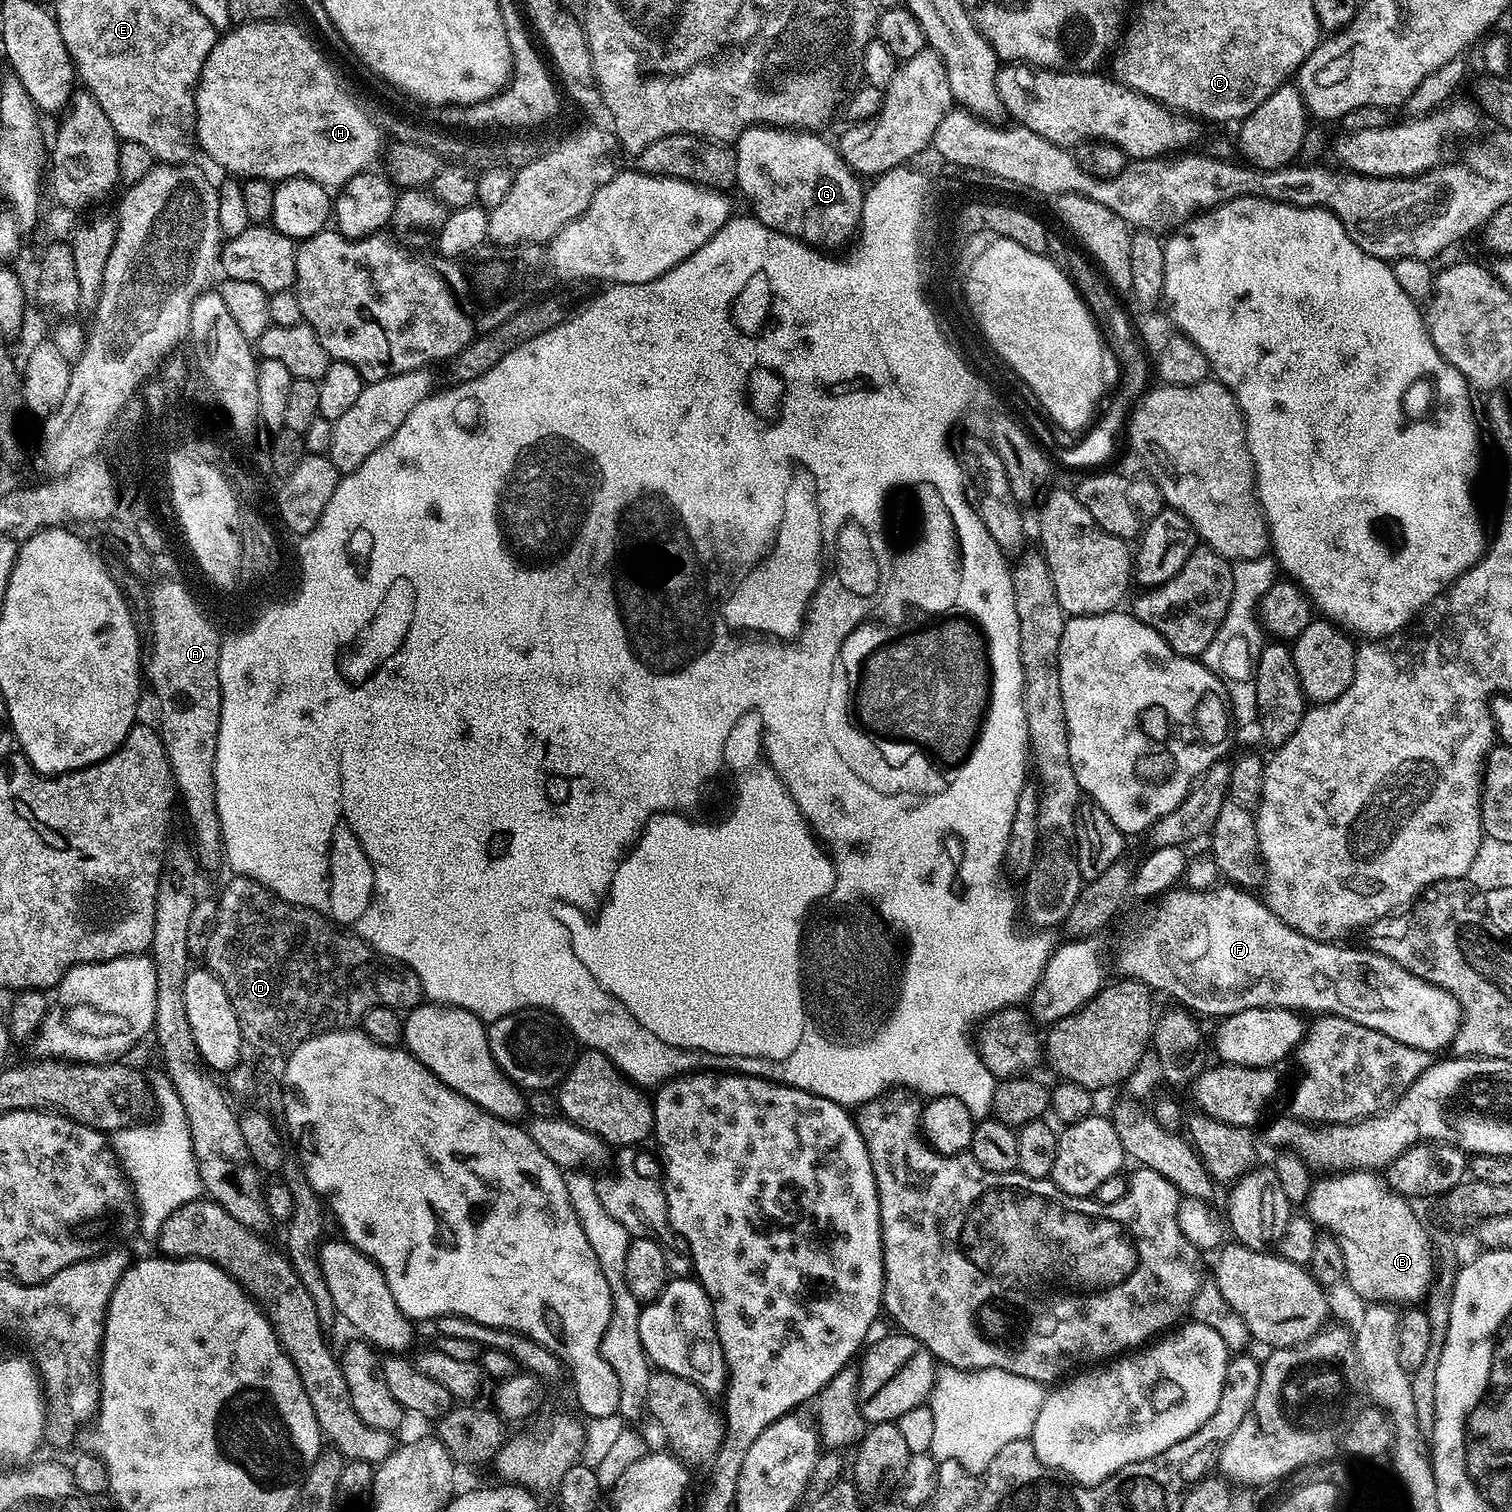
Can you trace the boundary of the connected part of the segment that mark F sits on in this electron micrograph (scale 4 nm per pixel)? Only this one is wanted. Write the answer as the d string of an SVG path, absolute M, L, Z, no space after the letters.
M1216 886L1207 891L1183 890L1184 892L1180 892L1181 890L1173 890L1159 897L1155 901L1156 909L1121 942L1120 953L1116 956L1116 964L1120 967L1119 975L1130 980L1138 980L1142 984L1147 984L1149 989L1155 990L1157 993L1160 991L1165 992L1168 996L1173 996L1176 999L1173 1001L1177 1005L1183 1006L1193 1013L1199 1014L1201 1017L1216 1016L1215 1018L1223 1018L1238 1014L1242 1010L1250 1010L1251 1008L1291 1008L1297 1014L1312 1012L1311 1014L1341 1016L1358 1026L1366 1026L1370 1030L1378 1030L1382 1034L1386 1034L1406 1046L1417 1048L1423 1052L1436 1054L1439 1053L1439 1048L1447 1049L1451 1045L1453 1038L1456 1037L1456 1031L1460 1028L1460 1007L1456 999L1449 992L1442 990L1438 986L1434 986L1430 982L1426 982L1422 978L1418 978L1414 974L1410 974L1405 968L1398 966L1398 962L1394 962L1377 952L1369 952L1367 947L1339 948L1341 945L1336 942L1306 938L1306 934L1298 934L1298 930L1286 926L1286 922L1282 922L1282 918L1278 918L1265 906L1263 899L1256 897L1255 900L1250 893L1244 892L1248 890L1245 890L1243 887L1220 887Z

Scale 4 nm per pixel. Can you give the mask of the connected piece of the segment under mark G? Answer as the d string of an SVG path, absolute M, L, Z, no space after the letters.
M757 126L755 128L747 128L739 138L734 141L734 151L736 154L736 188L738 192L748 199L748 204L752 207L751 215L760 223L765 224L770 230L780 232L784 236L792 236L795 240L802 240L809 246L815 246L820 250L836 250L832 248L840 248L848 239L857 235L860 226L860 216L864 212L864 194L865 189L860 188L861 181L858 179L857 173L853 172L844 160L840 157L839 151L835 147L832 148L826 141L812 130L785 130L783 128L770 128L767 126Z

